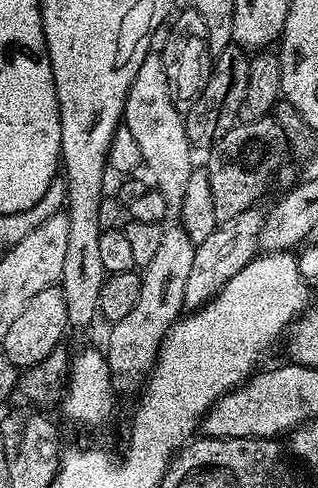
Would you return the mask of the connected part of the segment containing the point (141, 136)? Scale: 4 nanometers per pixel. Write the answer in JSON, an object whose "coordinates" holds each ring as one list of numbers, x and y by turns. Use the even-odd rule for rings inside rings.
{"coordinates":[[150,52,143,64,139,64,139,72,135,72,135,80,131,80,131,88,127,92,123,126,131,132,131,136,135,136,135,144,139,144,141,161,146,167,149,165,153,173,152,185,167,200,165,222,169,225,173,222,173,226,166,225,163,229,163,241,159,243,155,260,143,267,139,301,129,315,108,327,109,339,103,345,116,389,137,392,157,363,157,353,161,351,167,332,185,310,183,292,186,291,187,276,196,252,196,245,185,229,177,224,181,221,183,192,187,192,187,180,191,180,191,172,195,168,195,151,187,140,184,117,171,100,167,68,163,68,160,53]]}

